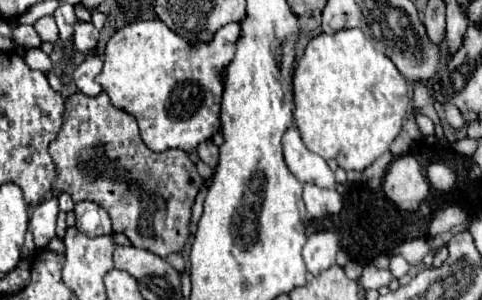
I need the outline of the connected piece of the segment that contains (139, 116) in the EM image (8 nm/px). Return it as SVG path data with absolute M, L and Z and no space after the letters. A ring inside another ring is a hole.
M161 19L135 21L109 39L103 57L105 65L95 81L115 107L121 107L137 119L141 139L151 151L197 151L203 141L209 141L221 129L221 75L235 55L239 27L241 23L229 23L221 27L211 41L189 43L173 33Z

